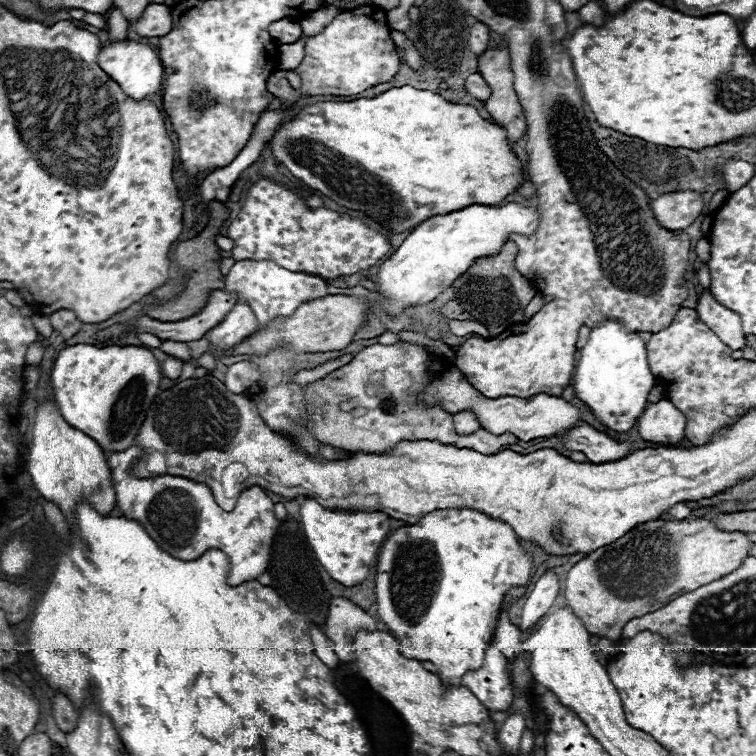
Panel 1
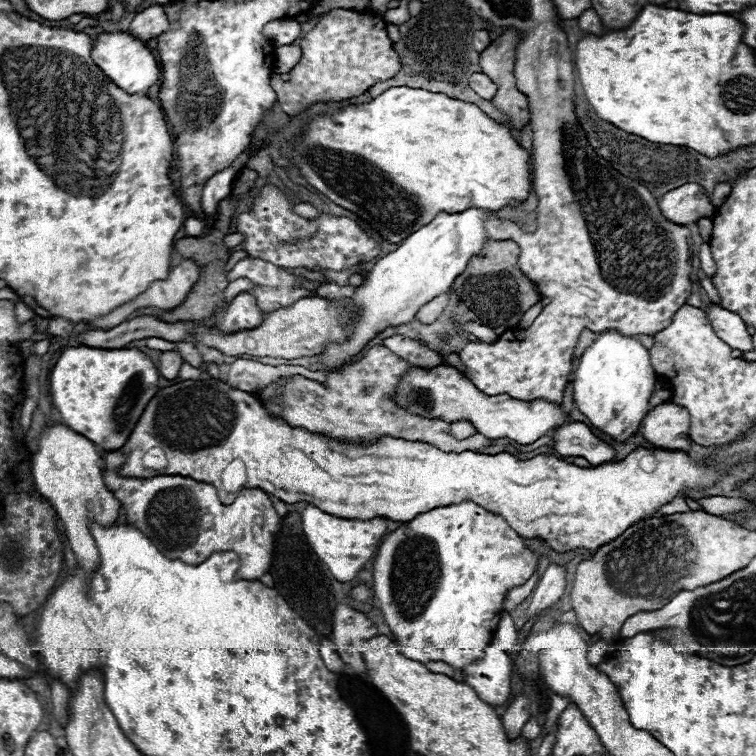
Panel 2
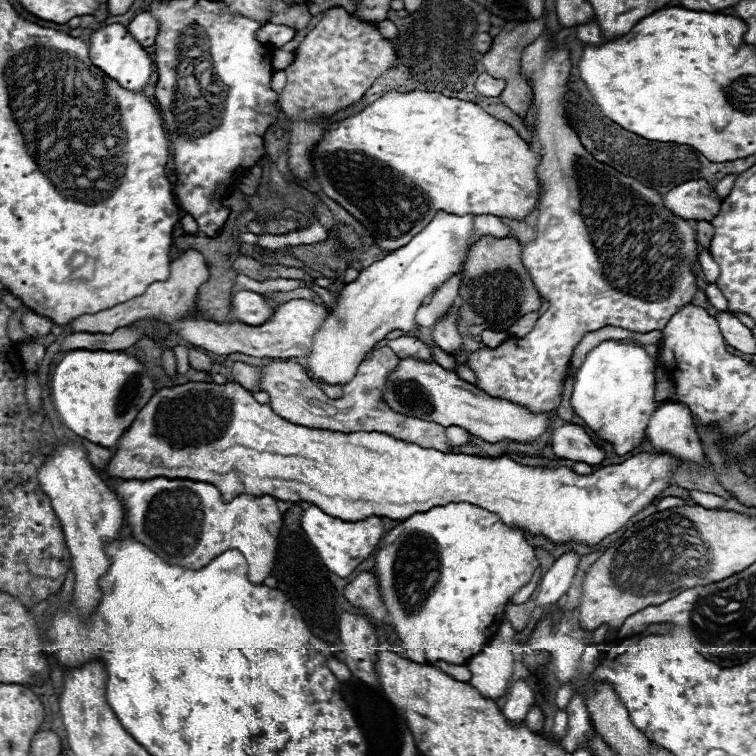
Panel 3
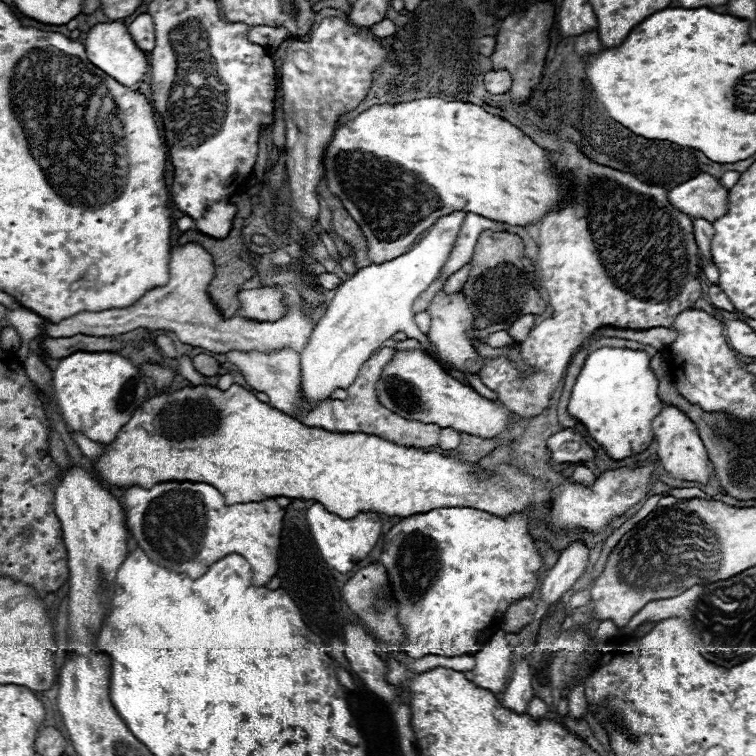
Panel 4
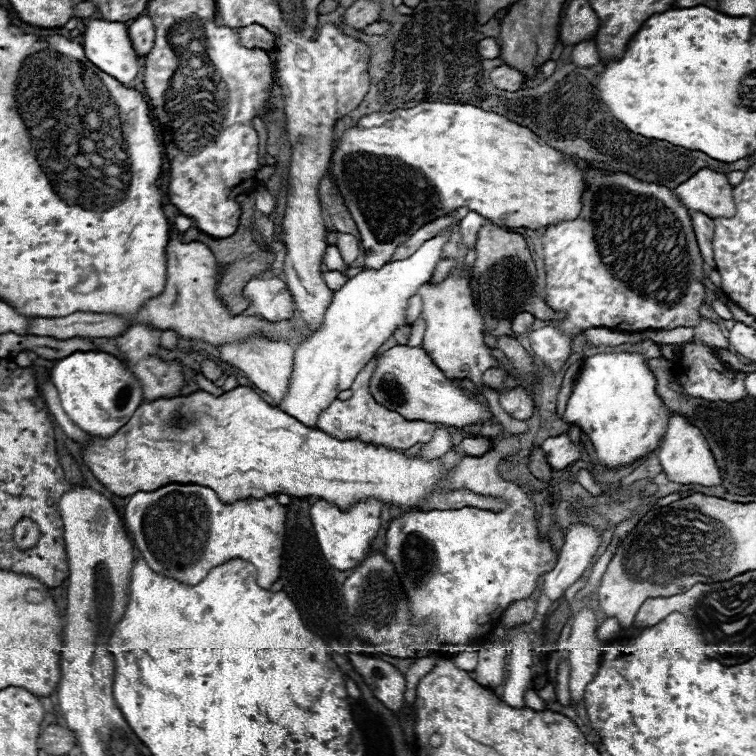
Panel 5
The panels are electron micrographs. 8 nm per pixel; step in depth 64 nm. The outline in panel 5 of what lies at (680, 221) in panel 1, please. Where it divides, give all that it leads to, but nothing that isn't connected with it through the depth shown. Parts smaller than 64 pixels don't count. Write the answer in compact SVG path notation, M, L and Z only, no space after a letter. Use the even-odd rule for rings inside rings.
M702 168L672 192L690 212L698 210L702 214L710 214L710 218L734 214L732 186L720 172Z

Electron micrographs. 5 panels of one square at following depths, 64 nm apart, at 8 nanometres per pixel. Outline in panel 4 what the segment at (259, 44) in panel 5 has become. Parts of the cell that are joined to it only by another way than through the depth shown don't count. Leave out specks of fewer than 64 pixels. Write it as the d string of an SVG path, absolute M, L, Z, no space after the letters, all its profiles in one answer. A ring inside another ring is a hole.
M252 26L252 30L248 32L248 38L250 42L254 44L260 44L260 46L272 46L272 48L278 48L284 40L288 40L288 30L284 26L278 26L278 28L272 28L272 26Z

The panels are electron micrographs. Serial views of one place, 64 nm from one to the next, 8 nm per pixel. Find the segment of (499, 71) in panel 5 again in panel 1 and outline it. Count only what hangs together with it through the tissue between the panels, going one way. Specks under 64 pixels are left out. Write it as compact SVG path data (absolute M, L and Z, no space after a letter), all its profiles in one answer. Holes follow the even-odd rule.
M478 72L468 76L468 80L466 80L466 92L472 98L478 98L480 102L484 102L490 96L490 88L488 88L488 84L484 82L484 78Z

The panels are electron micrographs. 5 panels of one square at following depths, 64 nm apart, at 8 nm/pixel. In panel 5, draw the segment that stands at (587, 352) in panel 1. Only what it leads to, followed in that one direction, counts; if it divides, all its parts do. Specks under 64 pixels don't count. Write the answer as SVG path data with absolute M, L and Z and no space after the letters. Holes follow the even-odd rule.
M604 352L584 360L564 420L578 424L586 432L604 466L618 468L658 448L666 432L668 408L656 394L656 378L642 354Z

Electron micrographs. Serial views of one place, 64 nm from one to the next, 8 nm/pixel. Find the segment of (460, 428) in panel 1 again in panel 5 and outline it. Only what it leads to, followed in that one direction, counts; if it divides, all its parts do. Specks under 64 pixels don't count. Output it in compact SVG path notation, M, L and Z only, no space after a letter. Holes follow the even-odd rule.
M438 428L434 438L422 446L422 450L418 452L422 458L440 458L444 456L448 450L454 448L454 442L452 442L452 436L450 436L450 430L448 428Z

